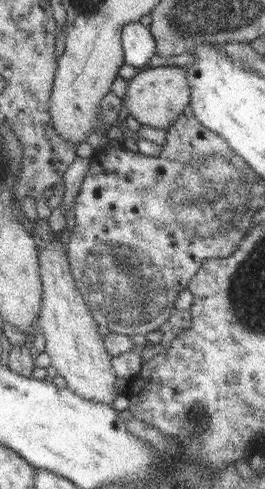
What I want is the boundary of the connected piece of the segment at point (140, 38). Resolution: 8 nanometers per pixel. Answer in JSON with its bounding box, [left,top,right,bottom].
[121,21,156,68]

